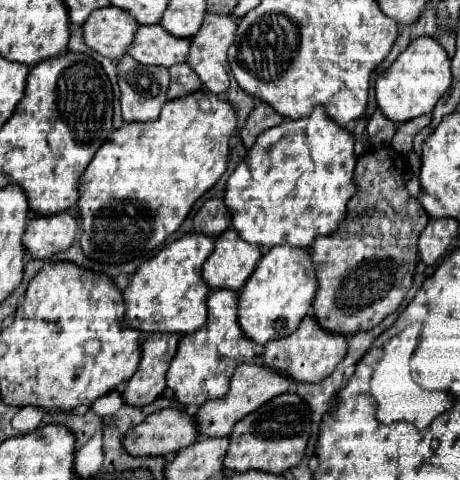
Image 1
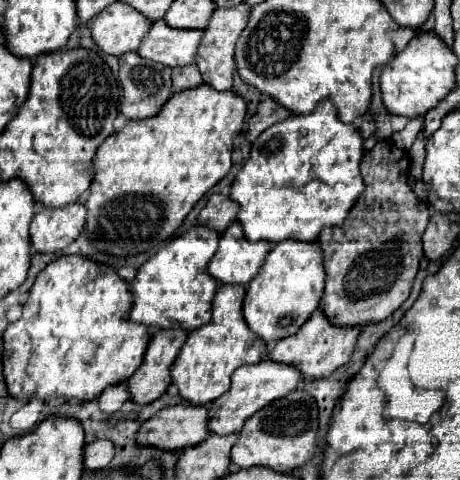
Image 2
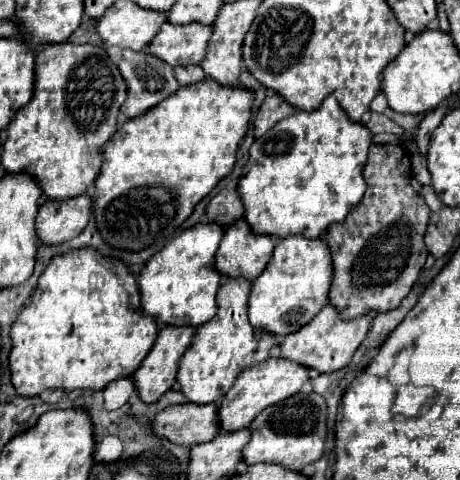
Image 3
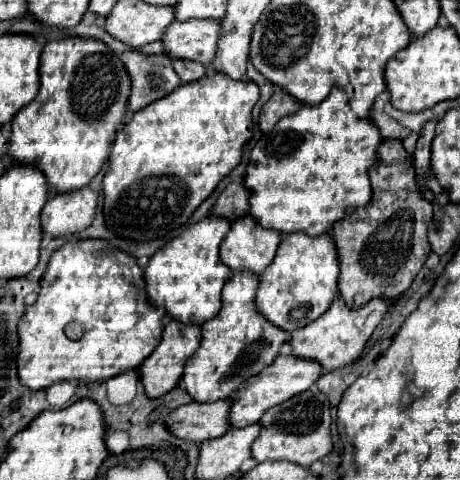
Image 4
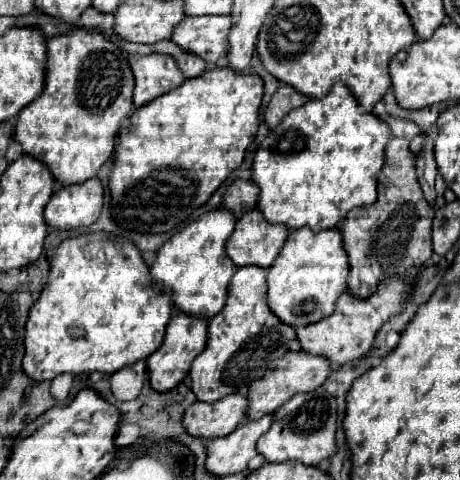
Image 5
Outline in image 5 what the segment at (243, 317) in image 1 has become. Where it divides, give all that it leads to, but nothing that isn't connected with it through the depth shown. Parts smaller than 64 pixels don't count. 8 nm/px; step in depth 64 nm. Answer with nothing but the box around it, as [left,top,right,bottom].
[268,226,350,328]

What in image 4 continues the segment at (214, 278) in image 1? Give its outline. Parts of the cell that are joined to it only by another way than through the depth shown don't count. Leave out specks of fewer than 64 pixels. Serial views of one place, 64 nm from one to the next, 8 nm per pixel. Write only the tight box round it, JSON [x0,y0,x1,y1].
[220,214,280,272]

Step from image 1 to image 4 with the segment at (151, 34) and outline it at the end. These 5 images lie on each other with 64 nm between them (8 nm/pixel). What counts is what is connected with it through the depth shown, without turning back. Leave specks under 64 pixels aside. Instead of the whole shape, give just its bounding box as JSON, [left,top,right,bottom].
[162,18,222,66]

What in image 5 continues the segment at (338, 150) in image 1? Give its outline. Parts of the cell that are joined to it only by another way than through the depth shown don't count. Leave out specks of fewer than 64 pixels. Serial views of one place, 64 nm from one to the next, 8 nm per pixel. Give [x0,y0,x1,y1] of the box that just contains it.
[252,82,392,232]

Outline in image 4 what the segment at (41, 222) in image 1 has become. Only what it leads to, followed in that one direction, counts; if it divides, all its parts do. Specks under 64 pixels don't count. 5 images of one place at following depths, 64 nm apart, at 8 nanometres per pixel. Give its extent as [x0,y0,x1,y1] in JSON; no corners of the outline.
[42,186,98,236]

